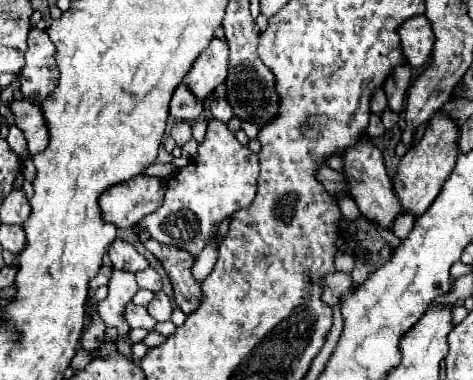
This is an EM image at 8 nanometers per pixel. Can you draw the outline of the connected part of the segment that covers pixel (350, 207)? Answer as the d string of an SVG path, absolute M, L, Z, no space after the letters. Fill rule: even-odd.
M339 196L339 198L337 198L337 202L339 202L339 208L341 208L343 218L347 218L349 222L355 222L355 220L361 216L361 212L359 212L357 204L355 204L349 196Z

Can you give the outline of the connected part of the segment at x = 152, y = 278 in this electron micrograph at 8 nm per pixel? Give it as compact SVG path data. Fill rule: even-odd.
M151 266L141 270L141 272L137 272L137 284L139 284L139 288L147 288L151 292L161 290L161 278L159 278L157 270L153 270Z

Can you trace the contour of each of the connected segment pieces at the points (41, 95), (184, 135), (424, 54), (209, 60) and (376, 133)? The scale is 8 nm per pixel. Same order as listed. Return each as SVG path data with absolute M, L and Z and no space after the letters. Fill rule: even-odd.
M32 28L27 38L25 68L19 74L21 92L29 102L43 102L55 90L59 68L55 62L55 44L46 31Z
M175 122L171 128L171 138L177 142L177 146L183 146L187 140L191 140L191 124L189 122Z
M413 16L399 26L401 46L407 62L415 68L423 66L435 44L435 34L431 30L431 22L427 16Z
M213 38L213 44L195 60L189 70L185 84L197 98L207 98L213 94L217 84L227 78L229 70L229 46L227 40Z
M371 114L369 126L367 126L367 136L369 136L369 138L379 138L379 136L383 136L383 134L385 134L385 126L381 124L381 118Z

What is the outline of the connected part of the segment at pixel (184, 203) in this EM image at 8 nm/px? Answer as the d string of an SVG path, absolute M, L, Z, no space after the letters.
M209 120L207 122L207 134L205 140L199 142L199 154L197 158L189 160L187 166L179 168L175 176L167 180L167 190L165 190L165 200L161 208L141 220L141 226L151 234L161 244L175 246L181 250L187 250L193 258L199 256L199 252L213 242L213 236L217 232L217 226L225 220L231 218L237 210L249 208L249 204L255 198L257 190L257 176L259 176L259 158L249 150L249 146L241 144L235 134L227 128L225 122L221 120Z

